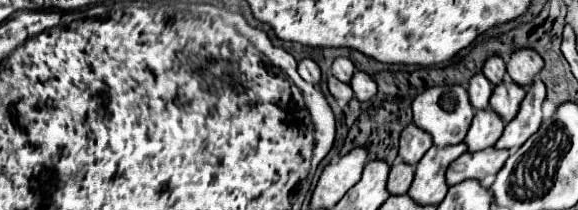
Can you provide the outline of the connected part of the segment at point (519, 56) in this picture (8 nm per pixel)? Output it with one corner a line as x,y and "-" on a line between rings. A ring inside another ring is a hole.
517,48
507,62
509,76
521,86
531,84
541,68
543,68
543,58
533,48

